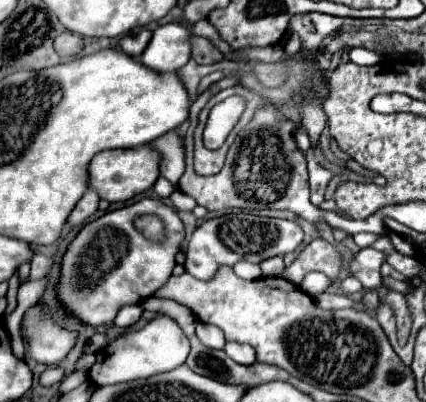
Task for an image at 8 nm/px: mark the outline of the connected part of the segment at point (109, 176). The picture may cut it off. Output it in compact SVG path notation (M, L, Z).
M140 145L132 149L112 149L98 153L90 163L90 187L110 203L128 201L146 189L150 189L160 177L160 153L152 145Z

